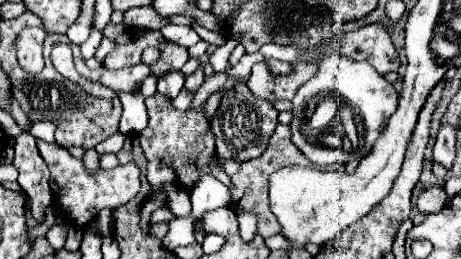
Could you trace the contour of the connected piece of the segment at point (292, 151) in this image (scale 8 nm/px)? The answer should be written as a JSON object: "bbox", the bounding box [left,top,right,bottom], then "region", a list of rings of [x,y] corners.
{"bbox":[231,124,311,238],"region":[[[277,124],[271,140],[269,140],[269,146],[267,150],[257,158],[257,160],[249,160],[249,162],[243,162],[241,164],[241,170],[239,174],[231,176],[231,182],[233,182],[233,188],[231,188],[231,194],[233,194],[233,204],[231,208],[233,210],[251,210],[257,214],[257,232],[263,234],[265,238],[269,234],[275,234],[271,232],[271,208],[269,208],[269,176],[287,166],[287,164],[301,164],[301,166],[311,166],[311,162],[293,146],[291,142],[291,134],[289,134],[289,126],[283,126],[283,124]]]}

